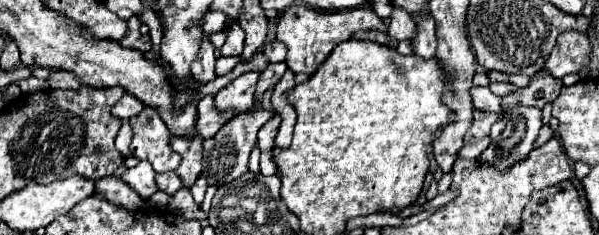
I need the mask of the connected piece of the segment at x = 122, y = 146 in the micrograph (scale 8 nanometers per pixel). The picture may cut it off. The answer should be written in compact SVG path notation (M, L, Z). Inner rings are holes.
M123 121L120 130L115 138L116 149L124 155L124 157L130 157L130 143L132 140L132 129L128 121Z

